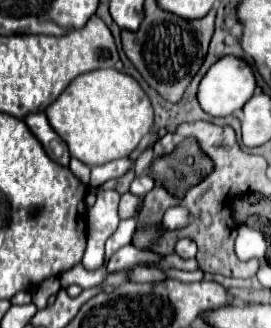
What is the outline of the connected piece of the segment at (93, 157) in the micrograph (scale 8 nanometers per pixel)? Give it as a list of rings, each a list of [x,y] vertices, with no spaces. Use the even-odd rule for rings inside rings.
[[[116,68],[80,74],[44,114],[56,134],[68,144],[70,156],[88,166],[126,158],[154,124],[152,104],[144,90],[132,76],[122,74]]]

